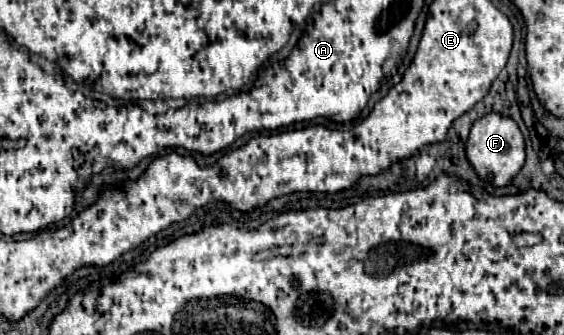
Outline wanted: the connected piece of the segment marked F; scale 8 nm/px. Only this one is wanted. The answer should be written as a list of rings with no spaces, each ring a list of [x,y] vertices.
[[[489,113],[477,119],[467,141],[467,159],[483,181],[493,183],[495,187],[509,185],[525,163],[525,139],[517,123],[511,117],[503,117],[499,113]]]

